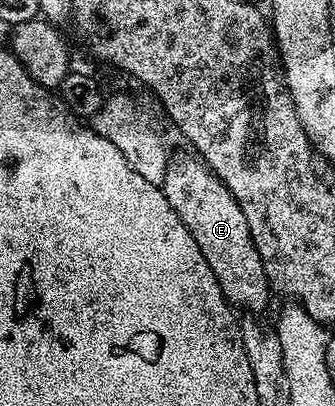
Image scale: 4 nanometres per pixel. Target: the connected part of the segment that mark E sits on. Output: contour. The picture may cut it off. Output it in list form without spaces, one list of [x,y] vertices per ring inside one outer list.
[[[194,160],[183,161],[180,165],[168,164],[167,172],[161,178],[163,194],[169,199],[169,207],[177,211],[181,223],[185,223],[189,235],[197,239],[197,247],[201,247],[201,255],[205,255],[205,263],[209,263],[225,299],[236,310],[248,309],[248,314],[259,315],[259,312],[270,303],[271,297],[273,298],[273,290],[271,280],[267,277],[266,264],[257,251],[255,240],[249,231],[249,223],[245,223],[245,211],[241,211],[237,199],[233,199],[231,192],[223,186],[223,182],[211,169],[202,160]]]

